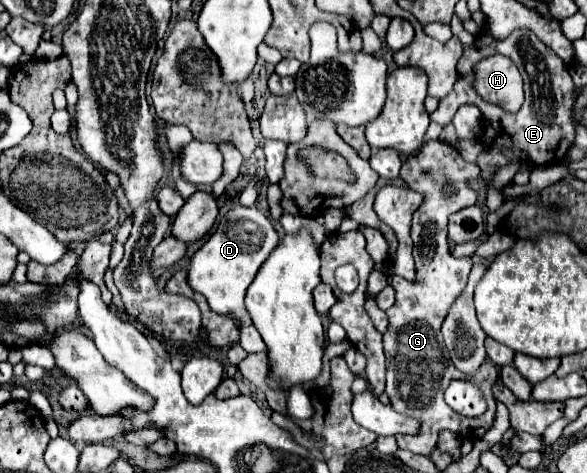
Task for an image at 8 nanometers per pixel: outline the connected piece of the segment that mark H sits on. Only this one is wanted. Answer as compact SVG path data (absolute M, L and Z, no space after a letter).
M492 55L476 65L474 87L484 101L498 105L506 113L516 113L524 101L520 71L504 55Z

